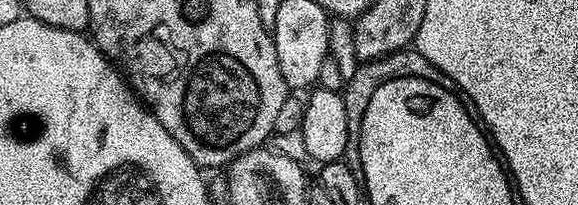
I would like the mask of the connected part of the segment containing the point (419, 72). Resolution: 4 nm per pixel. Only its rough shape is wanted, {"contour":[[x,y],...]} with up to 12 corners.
{"contour":[[414,49],[360,62],[341,92],[347,140],[342,162],[362,176],[359,126],[385,81],[424,79],[460,89]]}

